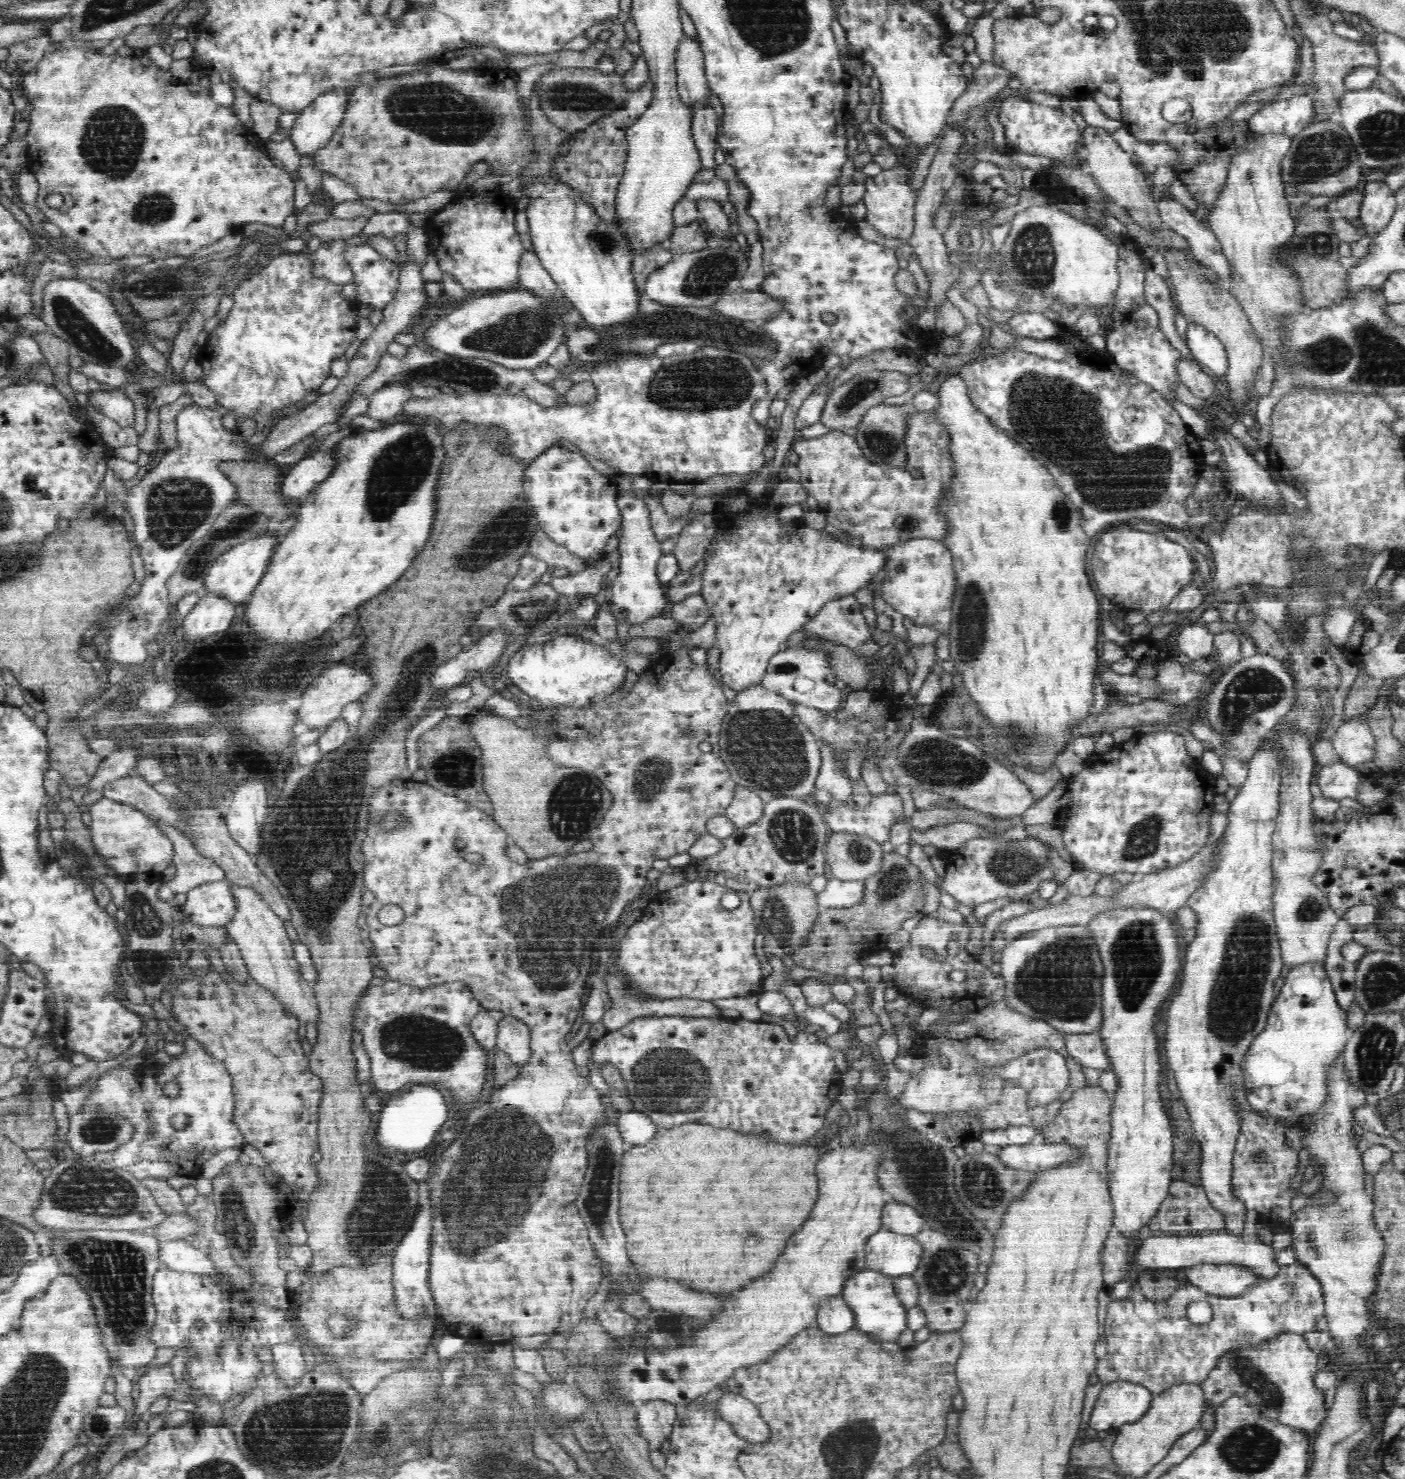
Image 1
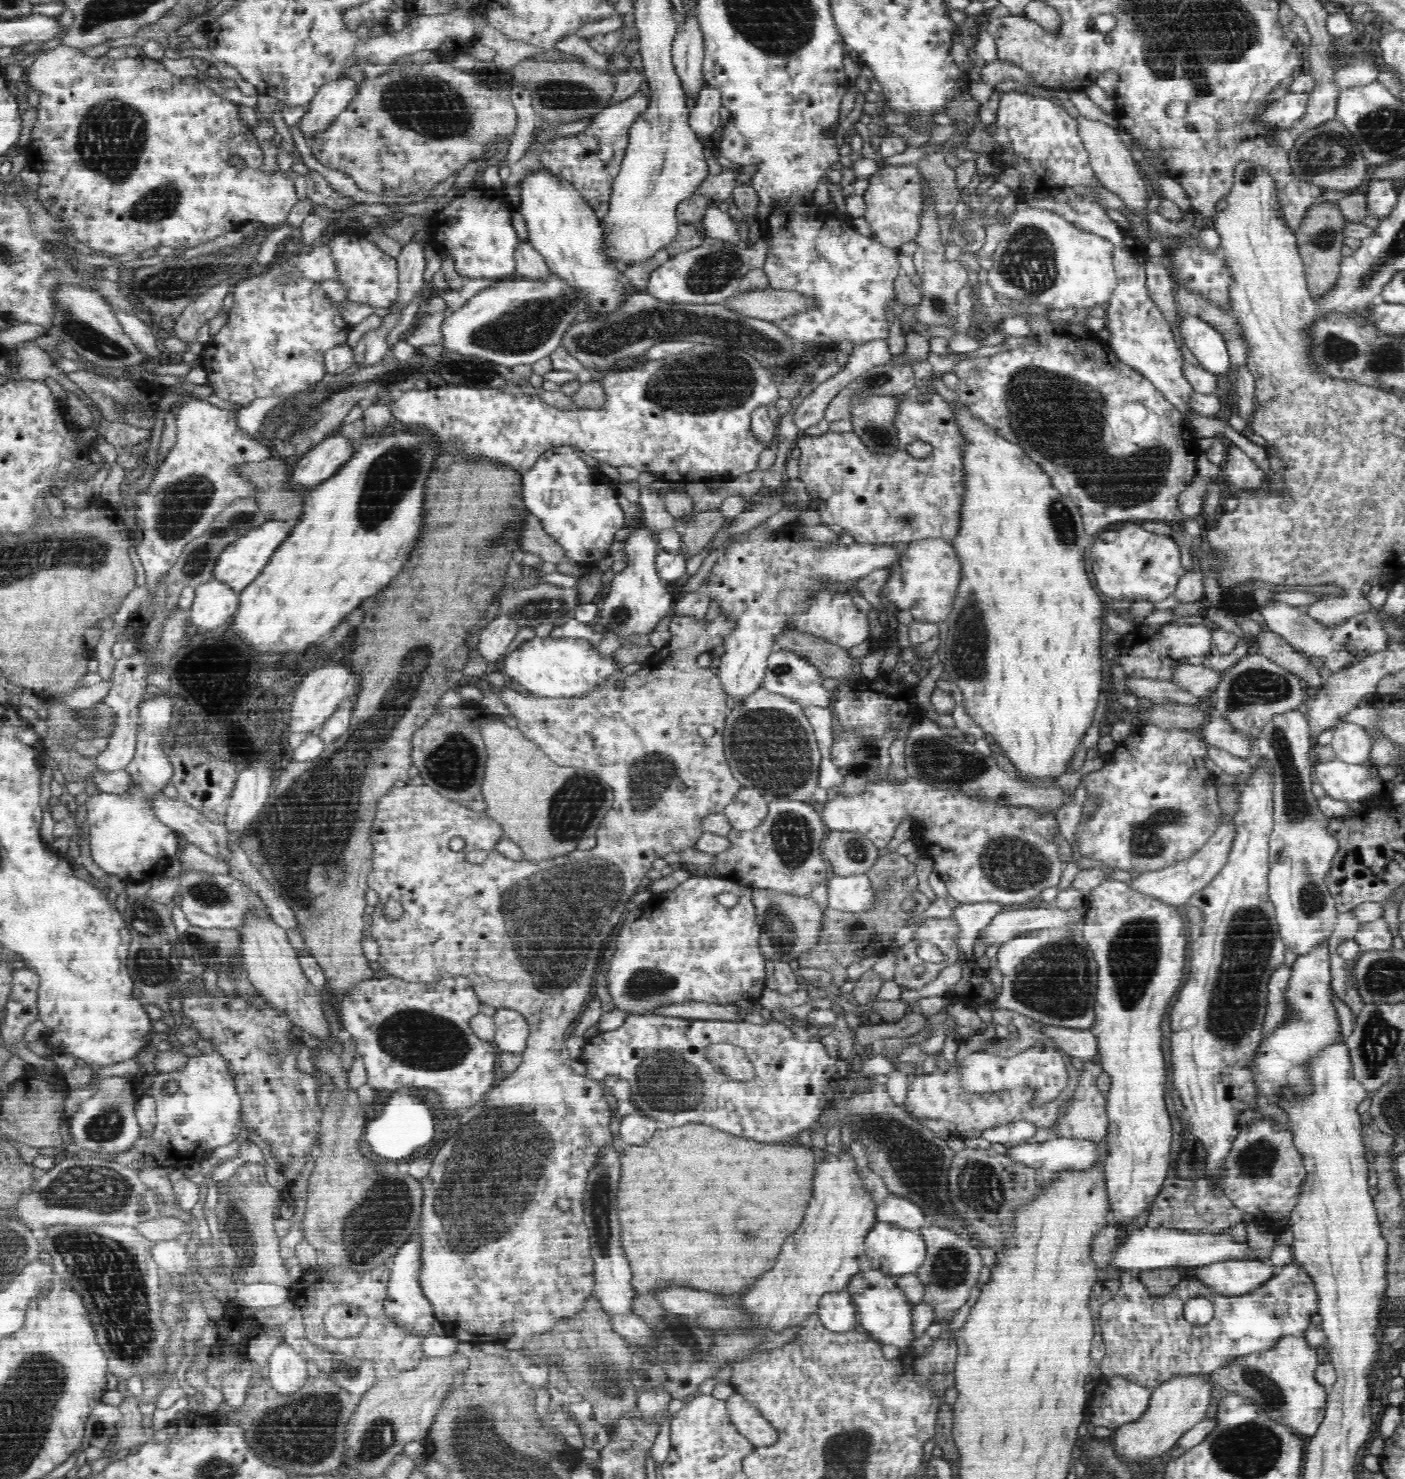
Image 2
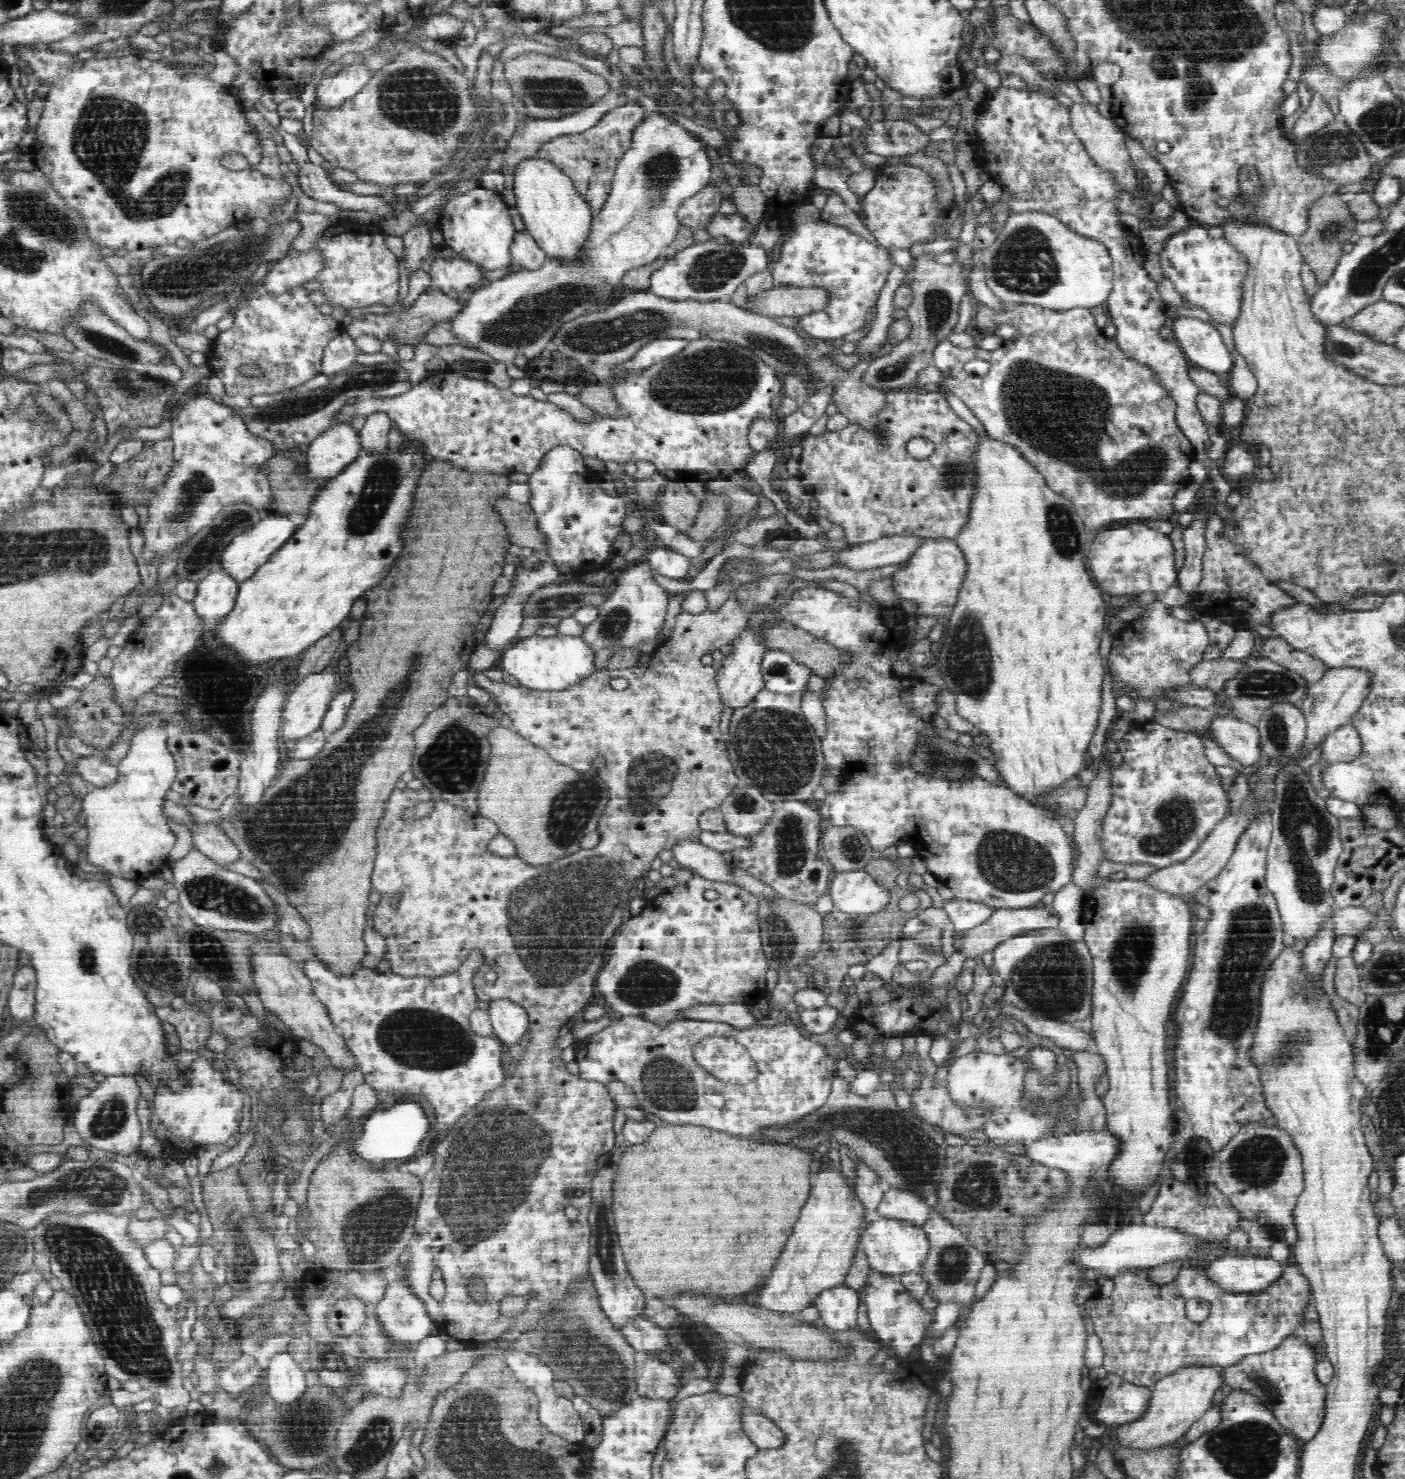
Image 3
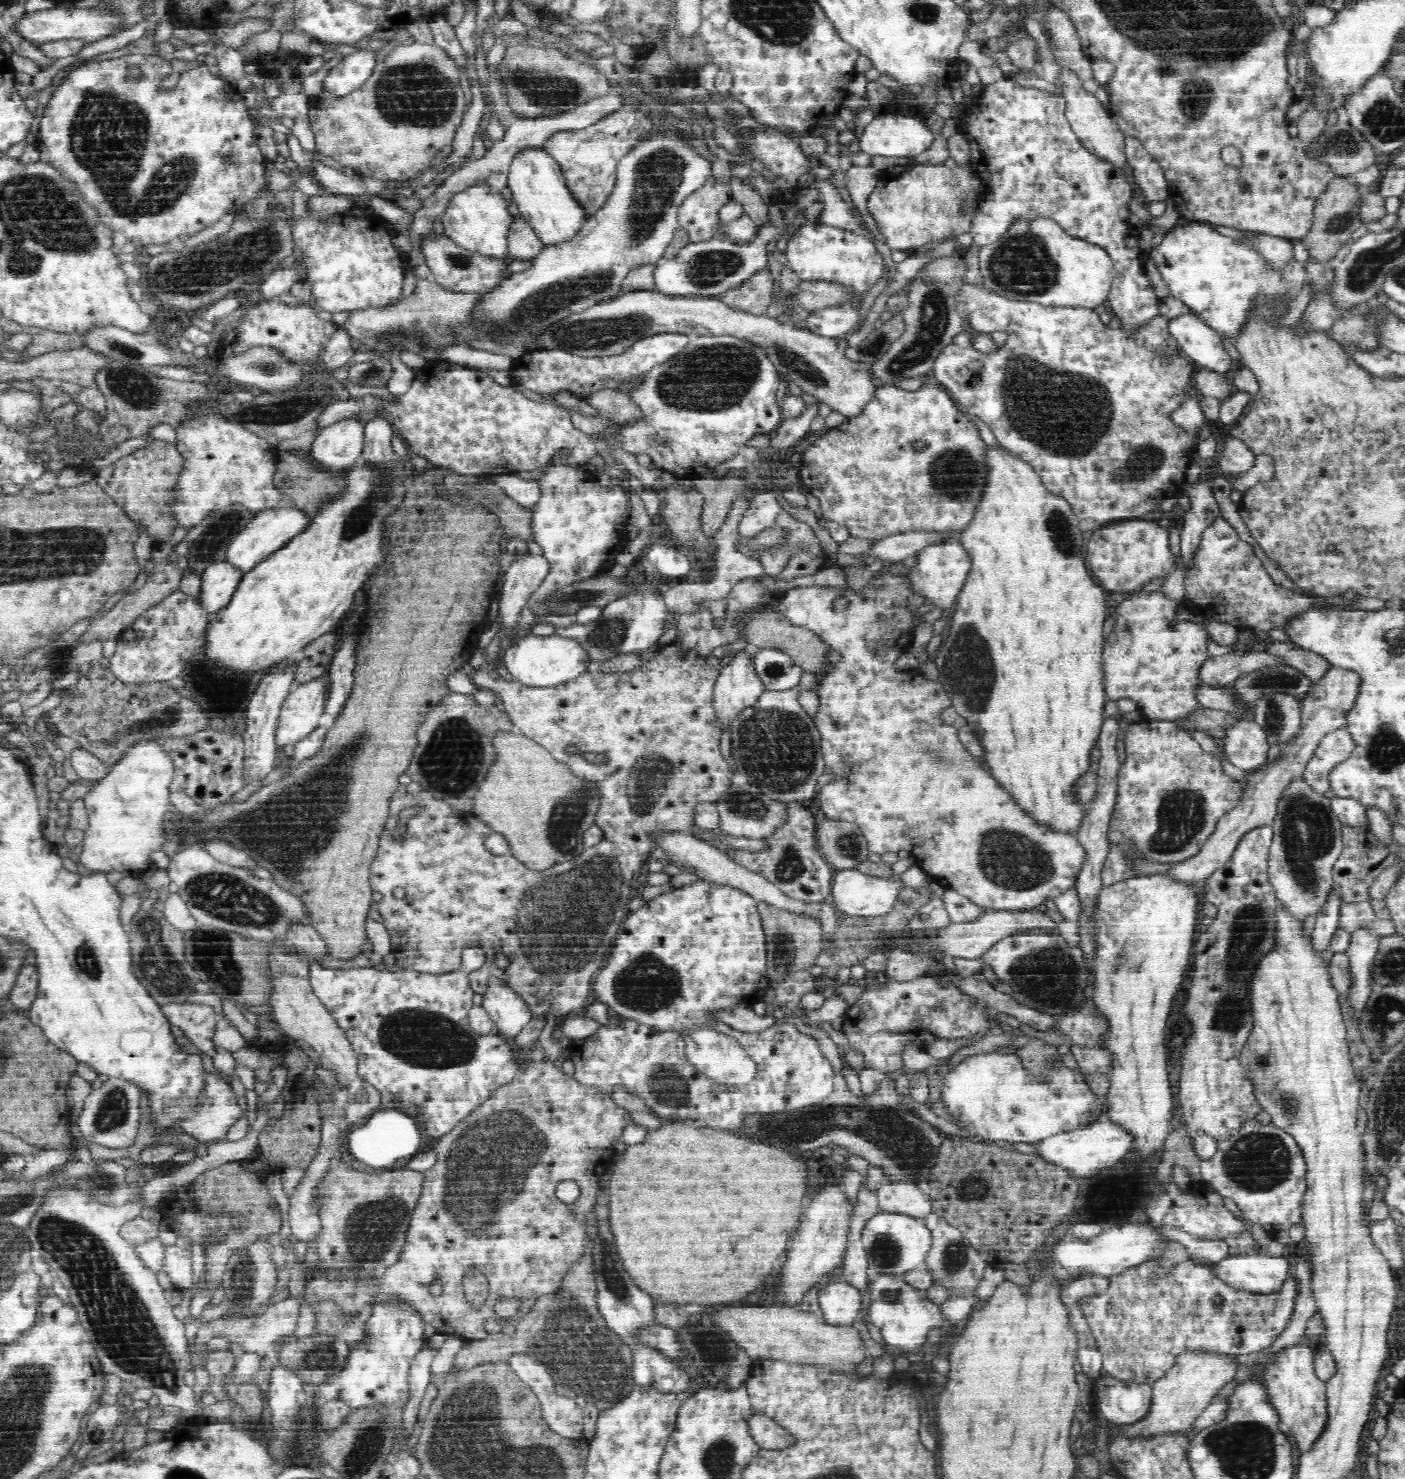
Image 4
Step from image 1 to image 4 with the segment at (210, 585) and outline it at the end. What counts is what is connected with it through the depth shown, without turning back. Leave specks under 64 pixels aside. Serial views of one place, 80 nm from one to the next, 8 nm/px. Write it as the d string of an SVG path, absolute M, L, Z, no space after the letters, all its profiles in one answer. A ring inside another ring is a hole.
M270 508L264 509L255 514L254 518L240 530L231 540L225 554L225 560L231 564L238 565L242 573L250 572L260 561L266 560L267 556L280 550L290 539L302 534L310 526L312 516L308 515L304 509L299 508Z

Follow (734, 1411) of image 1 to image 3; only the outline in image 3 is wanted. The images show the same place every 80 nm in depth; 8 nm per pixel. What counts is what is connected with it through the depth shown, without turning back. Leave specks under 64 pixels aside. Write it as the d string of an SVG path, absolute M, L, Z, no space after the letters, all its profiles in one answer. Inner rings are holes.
M742 1407L742 1431L759 1449L773 1449L784 1444L786 1435L774 1422L752 1407Z

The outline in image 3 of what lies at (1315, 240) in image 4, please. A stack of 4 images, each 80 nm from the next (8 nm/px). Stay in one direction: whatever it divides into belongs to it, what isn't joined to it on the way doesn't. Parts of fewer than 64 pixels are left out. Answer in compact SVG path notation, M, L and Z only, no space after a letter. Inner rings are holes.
M1335 191L1330 195L1318 198L1310 208L1307 230L1296 237L1303 260L1310 266L1319 284L1326 284L1332 278L1334 268L1343 255L1344 242L1349 240L1354 233L1357 220L1348 210L1347 198L1347 196L1337 195Z

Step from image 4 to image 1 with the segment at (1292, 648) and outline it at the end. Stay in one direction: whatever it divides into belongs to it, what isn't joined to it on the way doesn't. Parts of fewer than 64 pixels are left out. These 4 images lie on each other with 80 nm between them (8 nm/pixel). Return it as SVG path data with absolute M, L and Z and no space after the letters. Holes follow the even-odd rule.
M1262 619L1247 620L1242 622L1200 622L1205 625L1212 634L1218 634L1225 631L1240 630L1244 635L1251 637L1258 652L1268 654L1283 662L1284 665L1289 664L1289 656L1285 646L1282 646L1279 636L1275 633L1274 628Z

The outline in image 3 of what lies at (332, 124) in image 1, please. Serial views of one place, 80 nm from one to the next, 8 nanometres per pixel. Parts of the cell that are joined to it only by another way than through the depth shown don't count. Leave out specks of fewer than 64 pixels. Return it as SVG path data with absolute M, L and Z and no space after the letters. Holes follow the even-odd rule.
M348 65L336 76L324 76L316 87L316 104L323 108L338 108L340 104L363 89L372 74L364 65Z

